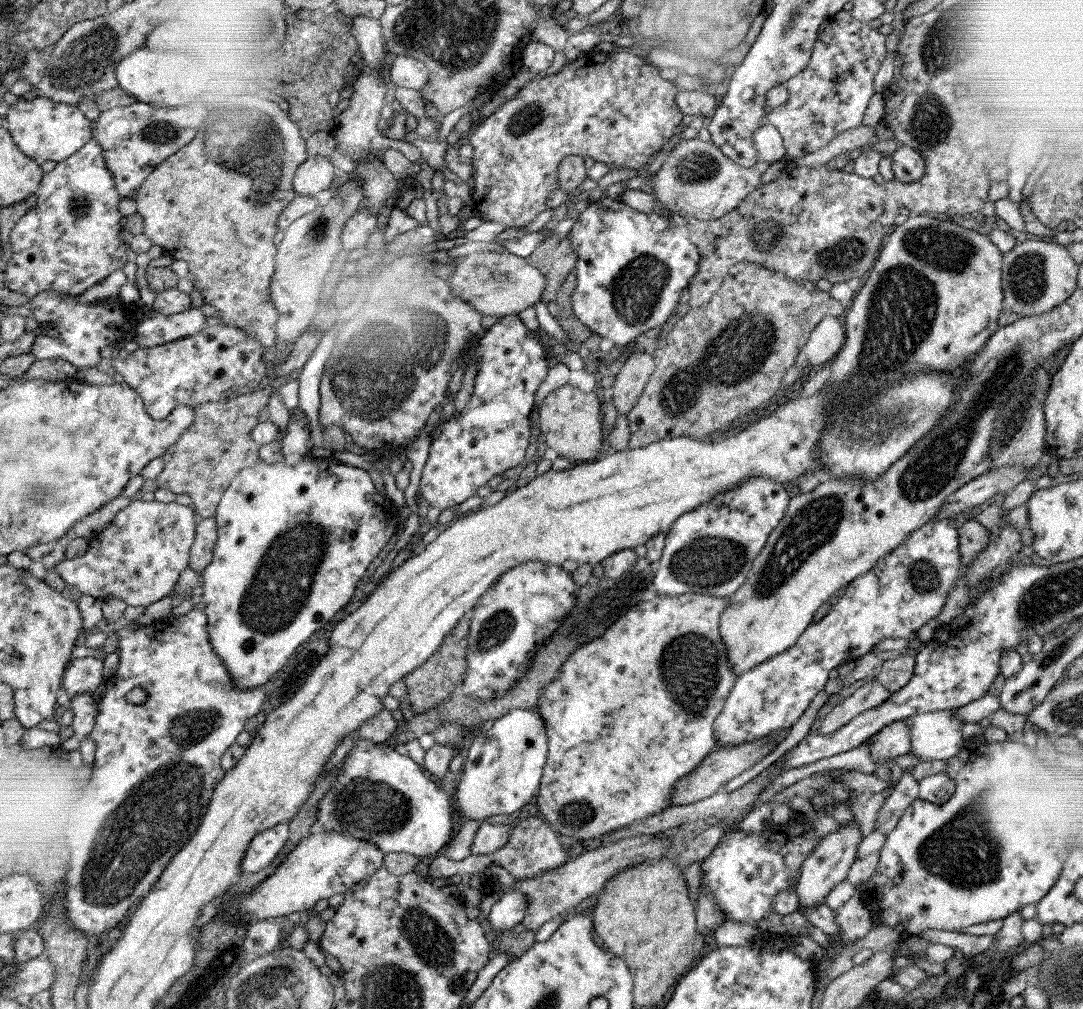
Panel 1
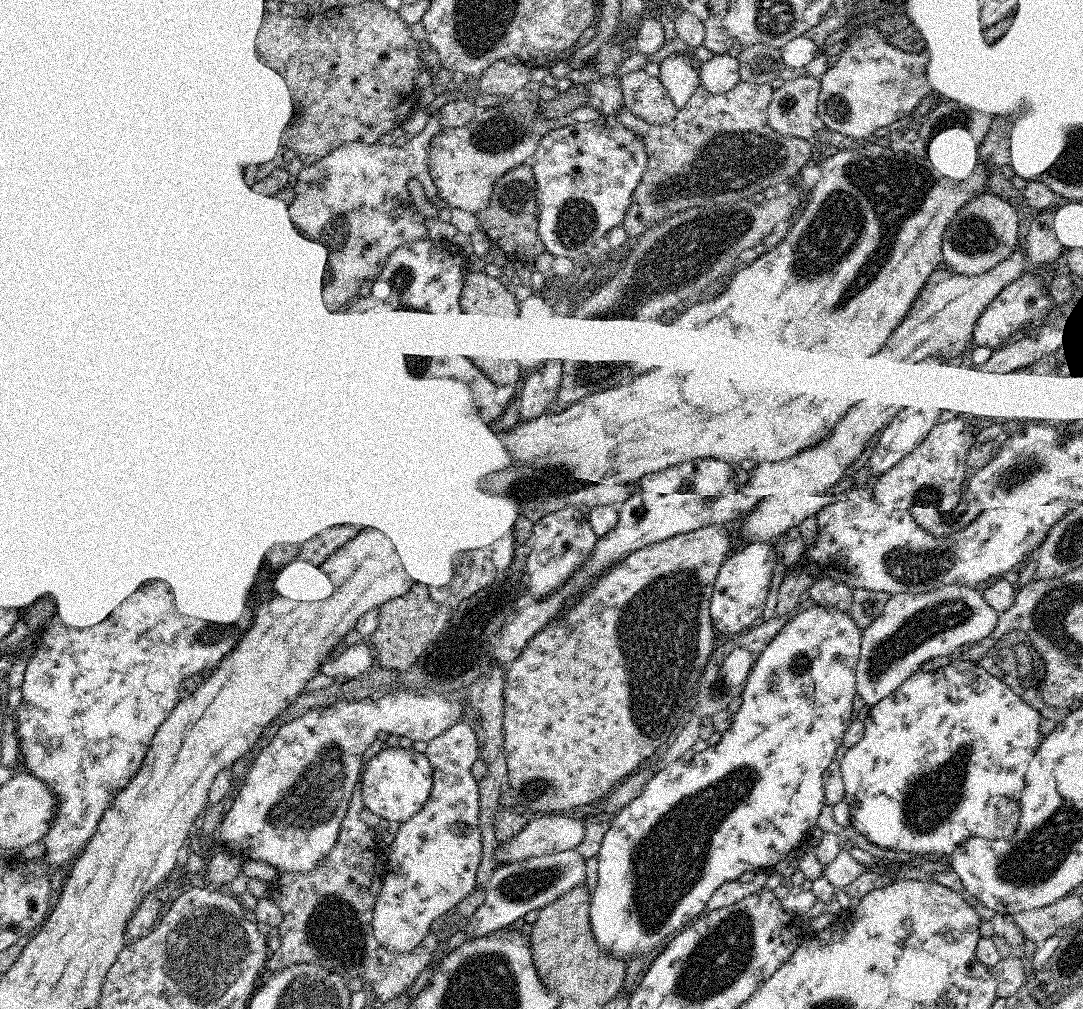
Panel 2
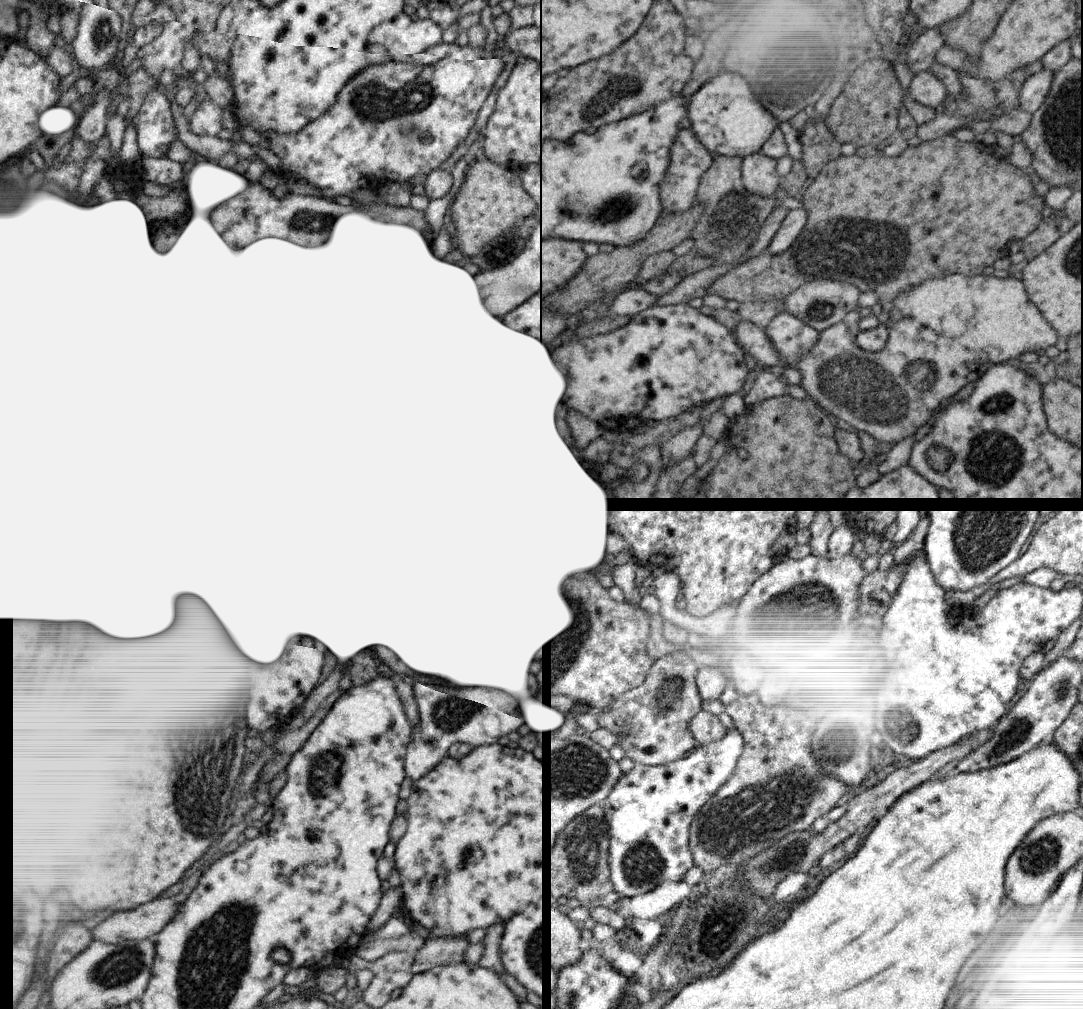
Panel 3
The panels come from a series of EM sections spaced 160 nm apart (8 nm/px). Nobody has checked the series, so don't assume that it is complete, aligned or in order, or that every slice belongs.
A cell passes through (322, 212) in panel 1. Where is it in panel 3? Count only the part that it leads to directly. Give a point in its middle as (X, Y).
(824, 304)

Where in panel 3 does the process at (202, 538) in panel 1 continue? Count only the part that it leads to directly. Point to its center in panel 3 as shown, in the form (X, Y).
(208, 120)

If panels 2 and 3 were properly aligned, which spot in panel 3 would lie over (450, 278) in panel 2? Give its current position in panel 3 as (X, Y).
(1045, 404)

